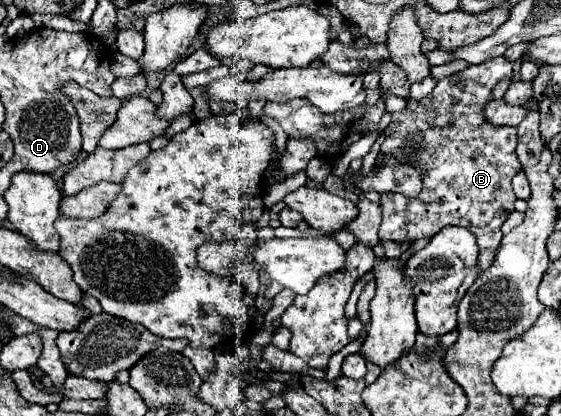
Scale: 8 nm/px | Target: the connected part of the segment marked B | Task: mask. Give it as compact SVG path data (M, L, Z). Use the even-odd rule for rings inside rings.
M497 56L479 66L469 66L459 74L439 80L433 94L429 96L431 100L421 100L421 102L409 100L407 108L403 112L397 112L391 116L391 124L385 128L385 142L381 144L377 164L383 160L381 156L387 156L387 154L401 160L401 164L407 164L407 142L405 140L409 140L409 144L419 146L415 152L411 152L409 158L411 158L413 166L421 168L421 172L423 172L423 190L417 198L399 196L395 202L391 200L389 204L387 204L387 198L381 200L383 222L381 222L379 238L383 242L385 240L405 242L405 240L415 240L415 238L429 238L429 236L437 234L439 228L443 228L443 226L463 226L477 236L477 244L479 244L479 264L477 266L481 270L491 266L491 262L497 254L497 248L501 244L501 238L503 238L501 224L505 222L507 214L513 212L513 204L515 204L515 192L511 186L511 178L517 172L521 172L521 164L515 156L515 146L517 146L515 128L499 128L499 126L487 124L485 116L483 116L483 108L491 100L489 82L495 84L503 76L505 76L505 56ZM437 98L449 98L449 108L445 112L447 116L443 116L441 108L435 106L435 104L441 104L441 100L437 100Z

